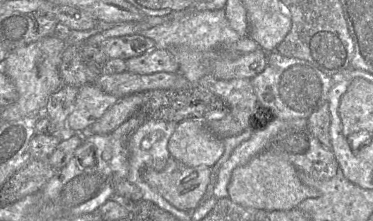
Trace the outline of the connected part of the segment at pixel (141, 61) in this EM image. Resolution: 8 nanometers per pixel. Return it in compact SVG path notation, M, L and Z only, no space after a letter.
M155 47L144 54L125 60L126 71L140 75L179 71L174 56L165 49Z

